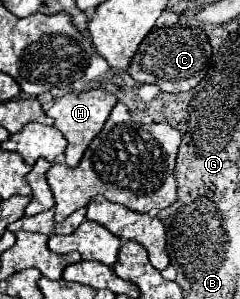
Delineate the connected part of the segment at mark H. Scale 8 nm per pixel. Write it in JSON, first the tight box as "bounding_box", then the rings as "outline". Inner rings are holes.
{"bounding_box":[46,88,116,166],"outline":[[[94,88],[94,90],[86,90],[86,92],[70,92],[70,94],[58,98],[54,102],[54,106],[46,112],[48,116],[54,118],[54,126],[68,140],[68,148],[64,152],[68,166],[76,166],[80,162],[82,152],[88,148],[92,138],[102,130],[102,126],[106,124],[114,106],[116,106],[114,94],[110,94],[106,90],[100,90],[100,88]]]}

